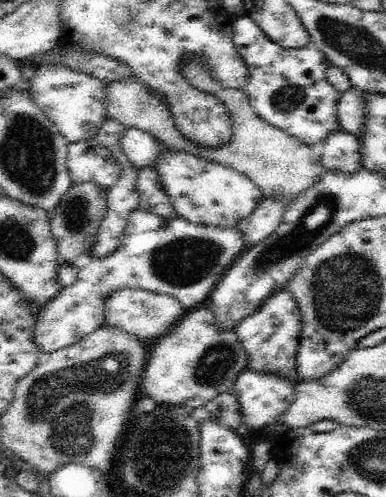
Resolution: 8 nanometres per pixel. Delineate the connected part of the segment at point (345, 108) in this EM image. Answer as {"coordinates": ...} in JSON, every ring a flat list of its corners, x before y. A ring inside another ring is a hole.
{"coordinates":[[352,88,344,92,336,112,338,112,339,127,359,139,365,125,365,102,361,93]]}

